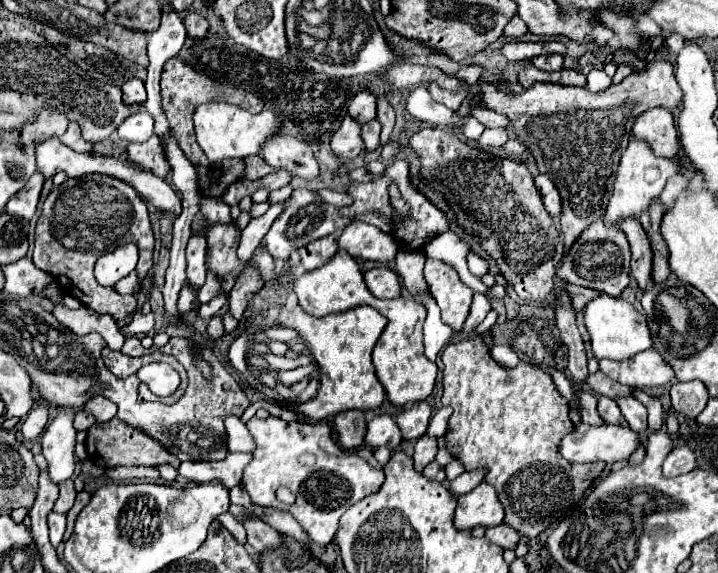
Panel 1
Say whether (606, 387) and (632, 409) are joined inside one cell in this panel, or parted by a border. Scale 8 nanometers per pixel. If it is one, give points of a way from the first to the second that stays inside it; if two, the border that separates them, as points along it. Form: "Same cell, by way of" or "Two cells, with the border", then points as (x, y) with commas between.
Two cells, with the border (615, 400), (616, 398), (628, 397), (629, 395), (633, 394)

